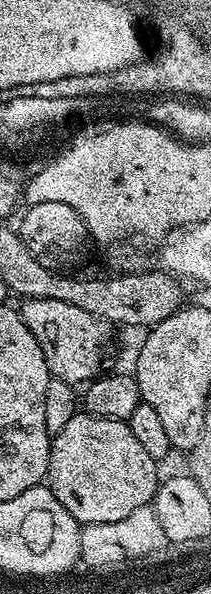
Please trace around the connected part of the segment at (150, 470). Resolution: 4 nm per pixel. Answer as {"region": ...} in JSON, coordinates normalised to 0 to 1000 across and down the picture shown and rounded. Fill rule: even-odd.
{"region":[[[389,690],[303,724],[251,729],[227,820],[374,884],[569,879],[725,843],[758,813],[749,788],[754,776],[682,759],[602,709],[431,700]]]}

